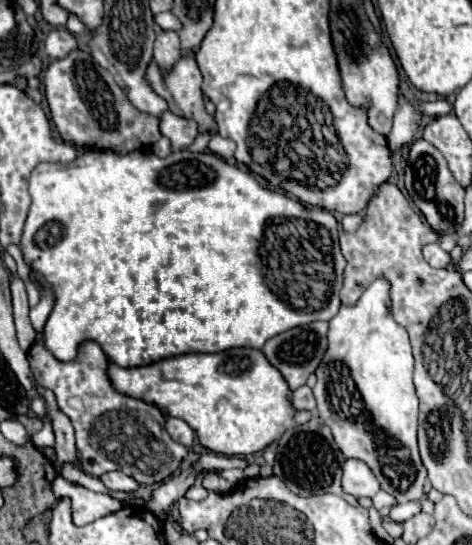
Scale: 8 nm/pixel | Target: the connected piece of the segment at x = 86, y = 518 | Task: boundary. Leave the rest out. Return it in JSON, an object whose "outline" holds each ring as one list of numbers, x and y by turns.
{"outline":[[60,476,52,482,52,490,58,500,60,498,72,500,72,510,74,510,72,518,74,518,74,524,78,524,78,526,90,524,110,512,118,512,124,506,122,500,112,498,110,494,98,494,84,486,74,486,72,482,68,482]]}

